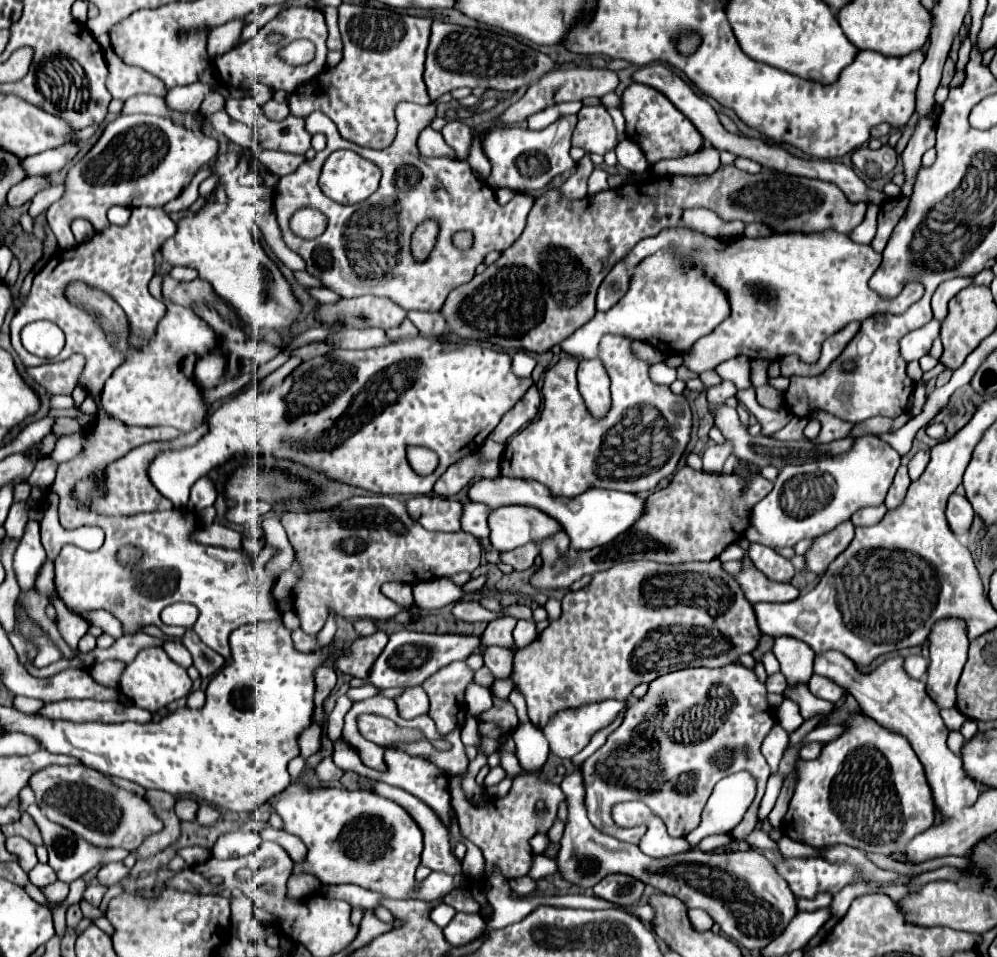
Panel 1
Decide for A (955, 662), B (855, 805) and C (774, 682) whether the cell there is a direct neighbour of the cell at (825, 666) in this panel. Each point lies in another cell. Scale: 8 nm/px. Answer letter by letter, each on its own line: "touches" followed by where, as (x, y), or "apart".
A: touches (929, 695)
B: touches (911, 748)
C: apart

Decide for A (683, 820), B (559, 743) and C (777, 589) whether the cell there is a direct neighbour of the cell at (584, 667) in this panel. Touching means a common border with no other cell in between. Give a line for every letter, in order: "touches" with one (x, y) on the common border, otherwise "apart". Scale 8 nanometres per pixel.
A: touches (692, 667)
B: touches (582, 705)
C: touches (742, 590)

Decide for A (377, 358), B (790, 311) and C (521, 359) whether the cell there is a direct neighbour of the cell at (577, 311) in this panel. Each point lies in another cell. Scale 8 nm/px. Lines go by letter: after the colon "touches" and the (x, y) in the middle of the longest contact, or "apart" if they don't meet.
A: touches (491, 344)
B: touches (626, 255)
C: touches (523, 350)

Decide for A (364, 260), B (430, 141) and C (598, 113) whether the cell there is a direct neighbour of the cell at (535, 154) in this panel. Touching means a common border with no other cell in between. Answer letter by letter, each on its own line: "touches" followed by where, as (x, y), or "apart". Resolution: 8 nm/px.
A: touches (489, 185)
B: apart
C: touches (573, 129)

